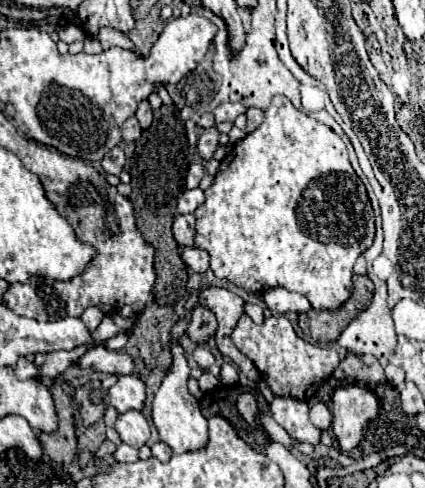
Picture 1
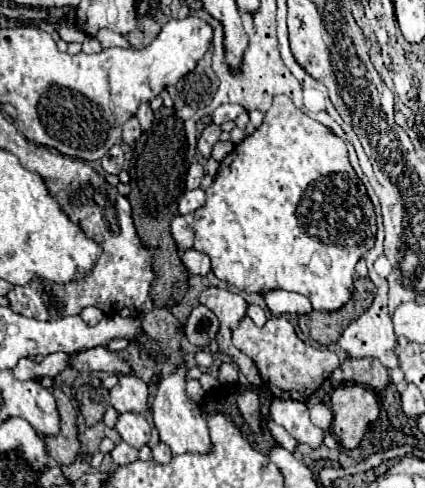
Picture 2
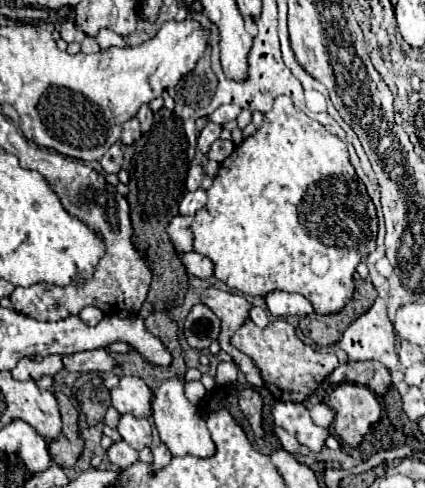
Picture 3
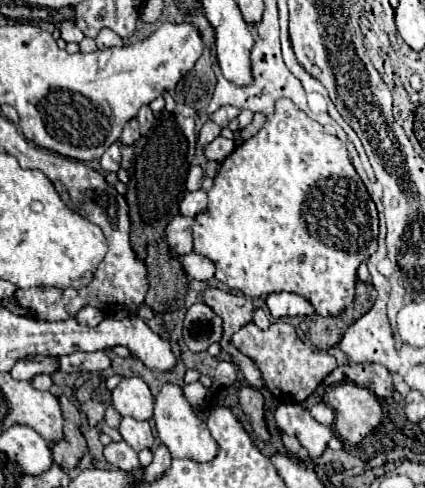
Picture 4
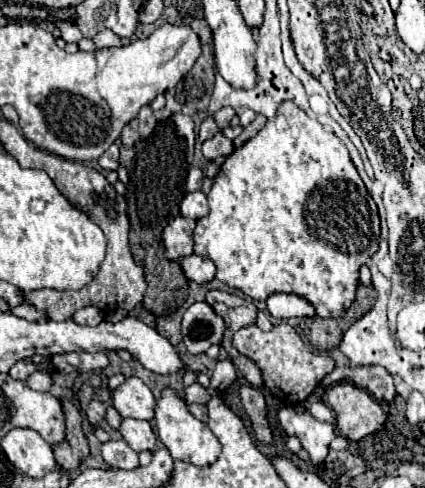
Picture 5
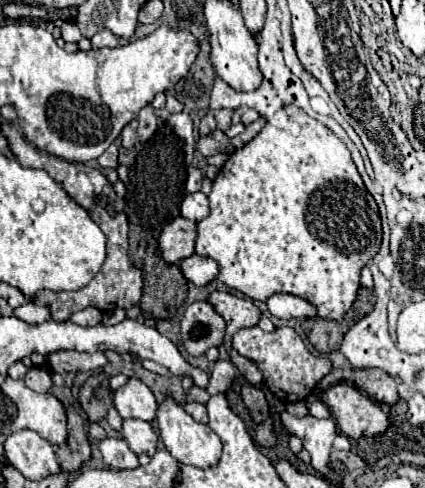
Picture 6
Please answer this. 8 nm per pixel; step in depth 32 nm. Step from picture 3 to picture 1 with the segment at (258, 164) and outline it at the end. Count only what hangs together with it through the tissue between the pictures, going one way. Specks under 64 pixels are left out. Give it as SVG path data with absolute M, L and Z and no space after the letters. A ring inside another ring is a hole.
M274 96L272 106L264 112L264 122L260 124L260 128L254 130L252 134L248 134L242 142L234 144L232 152L220 162L220 170L214 176L214 184L206 190L206 202L196 208L194 216L196 216L194 246L202 248L210 254L210 258L212 258L210 268L216 274L216 278L224 278L246 292L266 292L268 288L282 286L282 288L288 288L292 292L300 292L302 296L306 296L314 310L336 310L336 308L340 308L340 304L344 304L350 298L354 262L362 252L366 252L372 246L374 234L376 234L372 204L368 200L362 180L356 176L356 172L348 160L348 150L346 150L344 140L338 134L334 134L332 128L328 128L326 124L296 110L294 104L286 96Z

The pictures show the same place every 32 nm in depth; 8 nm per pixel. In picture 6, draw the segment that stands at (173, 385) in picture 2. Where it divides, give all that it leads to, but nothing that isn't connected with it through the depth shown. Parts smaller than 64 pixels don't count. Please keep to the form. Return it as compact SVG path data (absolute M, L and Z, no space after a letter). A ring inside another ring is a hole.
M168 398L164 404L160 404L158 426L160 426L160 434L162 434L166 448L182 464L196 466L196 468L212 468L218 464L220 454L222 454L222 442L216 436L216 432L212 432L212 428L208 428L206 424L200 424L192 416L188 416L186 410L182 406L178 406L172 398Z

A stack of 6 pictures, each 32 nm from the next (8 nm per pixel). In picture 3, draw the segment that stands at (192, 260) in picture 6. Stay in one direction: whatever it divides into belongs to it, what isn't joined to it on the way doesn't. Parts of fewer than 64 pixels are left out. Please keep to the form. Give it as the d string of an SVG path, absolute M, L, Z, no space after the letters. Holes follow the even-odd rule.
M198 252L180 254L180 260L182 260L182 264L186 266L186 270L188 270L190 276L196 276L196 278L210 278L212 272L214 272L212 262L210 262L206 256L198 254Z

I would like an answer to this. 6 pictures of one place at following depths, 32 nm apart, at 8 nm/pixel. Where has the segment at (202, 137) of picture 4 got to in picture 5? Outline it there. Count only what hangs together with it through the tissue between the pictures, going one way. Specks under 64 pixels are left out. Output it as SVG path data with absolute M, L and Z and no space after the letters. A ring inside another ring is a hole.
M212 116L204 118L204 120L202 120L202 124L200 124L200 132L198 132L198 140L210 138L210 136L212 136L212 134L214 134L216 130L218 130L218 126L216 126L214 118L212 118Z

